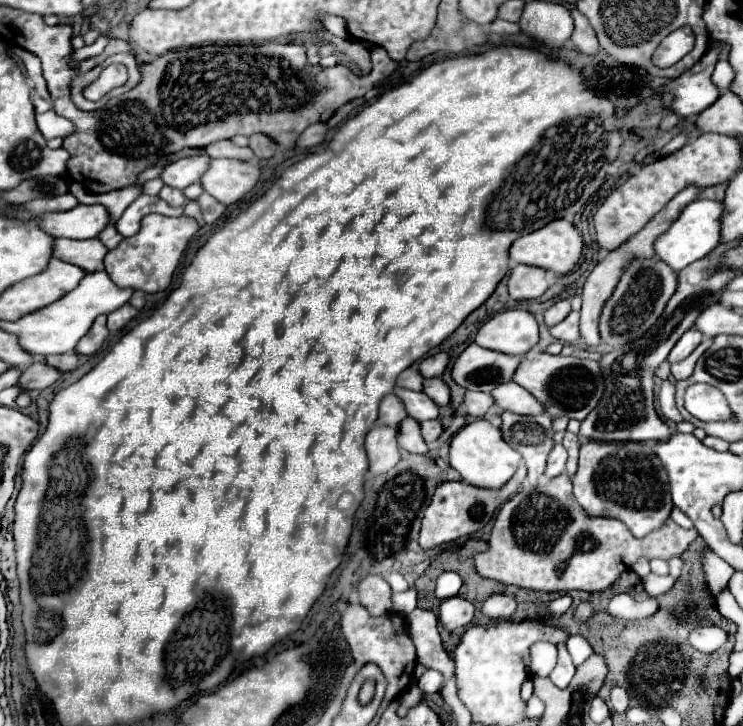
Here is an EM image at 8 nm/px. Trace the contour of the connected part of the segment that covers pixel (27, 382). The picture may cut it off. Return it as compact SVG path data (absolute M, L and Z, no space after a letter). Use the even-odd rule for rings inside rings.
M32 363L22 371L22 377L18 379L18 387L24 391L34 391L34 389L46 389L50 387L62 373L56 371L54 367L42 365L42 363Z

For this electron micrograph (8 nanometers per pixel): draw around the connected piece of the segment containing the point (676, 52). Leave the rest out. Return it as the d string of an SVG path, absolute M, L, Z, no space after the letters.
M682 27L676 29L674 33L670 33L654 51L654 65L658 67L670 67L676 61L680 61L686 53L690 53L692 49L692 29L690 27Z

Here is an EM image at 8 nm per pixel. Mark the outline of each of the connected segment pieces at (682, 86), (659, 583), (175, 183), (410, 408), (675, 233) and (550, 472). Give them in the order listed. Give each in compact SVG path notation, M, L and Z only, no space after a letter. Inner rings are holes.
M724 43L718 47L710 47L704 57L686 73L680 77L672 79L664 91L672 91L676 95L672 103L672 111L678 113L680 117L694 117L708 109L718 97L720 97L720 87L712 81L712 71L718 61L718 53Z
M648 575L644 581L644 589L648 591L648 595L662 595L662 593L666 593L672 585L674 585L674 579L672 577L658 577L658 575Z
M208 155L178 159L174 163L168 163L160 177L164 179L166 185L174 189L184 189L200 179L200 175L208 169L208 161L210 161Z
M396 387L392 393L398 393L398 397L402 397L402 403L406 405L408 415L414 417L418 423L438 417L438 407L434 405L434 401L428 395L408 391L408 389L400 389L400 387Z
M708 199L692 201L690 205L684 207L684 211L670 225L670 229L656 239L654 243L656 257L666 265L670 265L676 273L688 267L692 261L704 259L720 241L720 215L722 215L722 203L708 201Z
M556 445L552 451L550 451L550 457L548 457L548 465L546 465L546 477L552 479L560 473L564 473L566 469L566 459L568 459L568 453L562 445Z

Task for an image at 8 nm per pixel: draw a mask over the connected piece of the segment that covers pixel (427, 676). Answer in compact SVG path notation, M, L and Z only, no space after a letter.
M428 669L420 679L418 679L418 685L424 693L436 693L440 687L442 687L442 673L440 671L434 671L434 669Z

